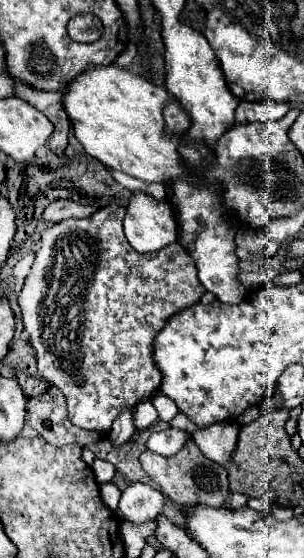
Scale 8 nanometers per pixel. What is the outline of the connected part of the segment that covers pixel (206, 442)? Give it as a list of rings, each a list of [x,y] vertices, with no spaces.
[[[225,420],[211,424],[209,428],[199,428],[193,434],[193,440],[205,458],[225,466],[233,458],[233,448],[237,448],[237,436],[239,424]]]

